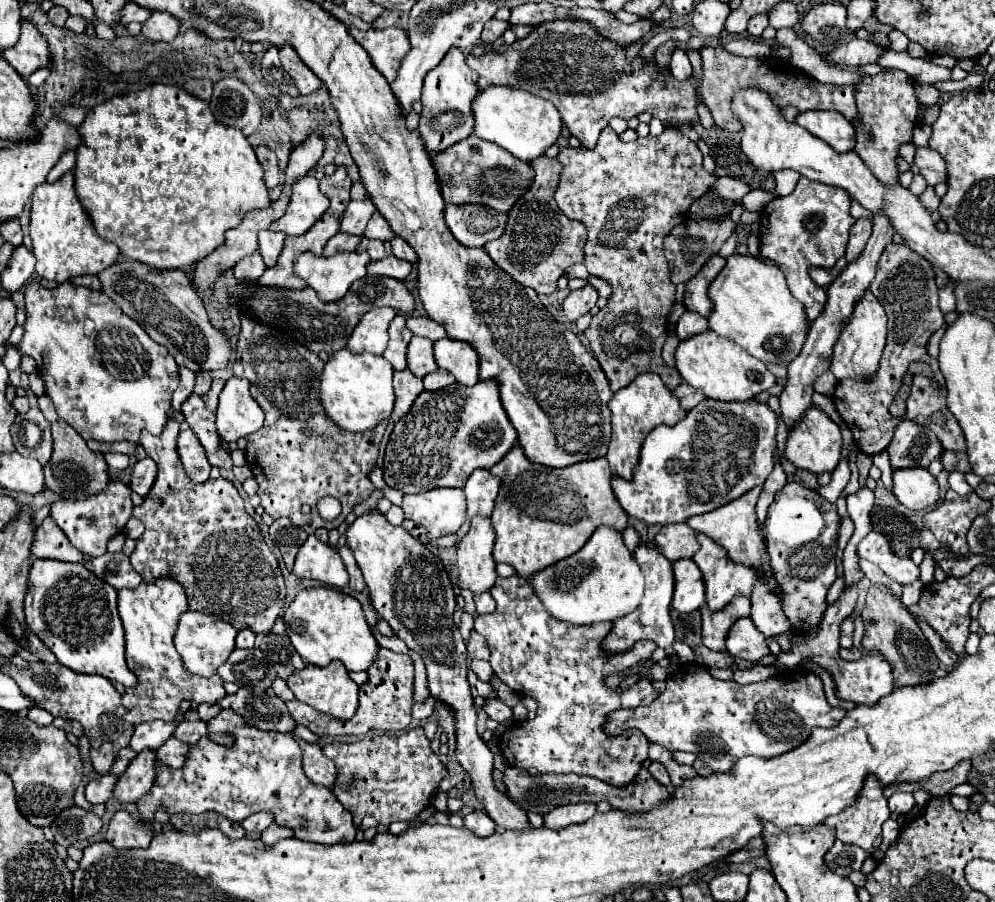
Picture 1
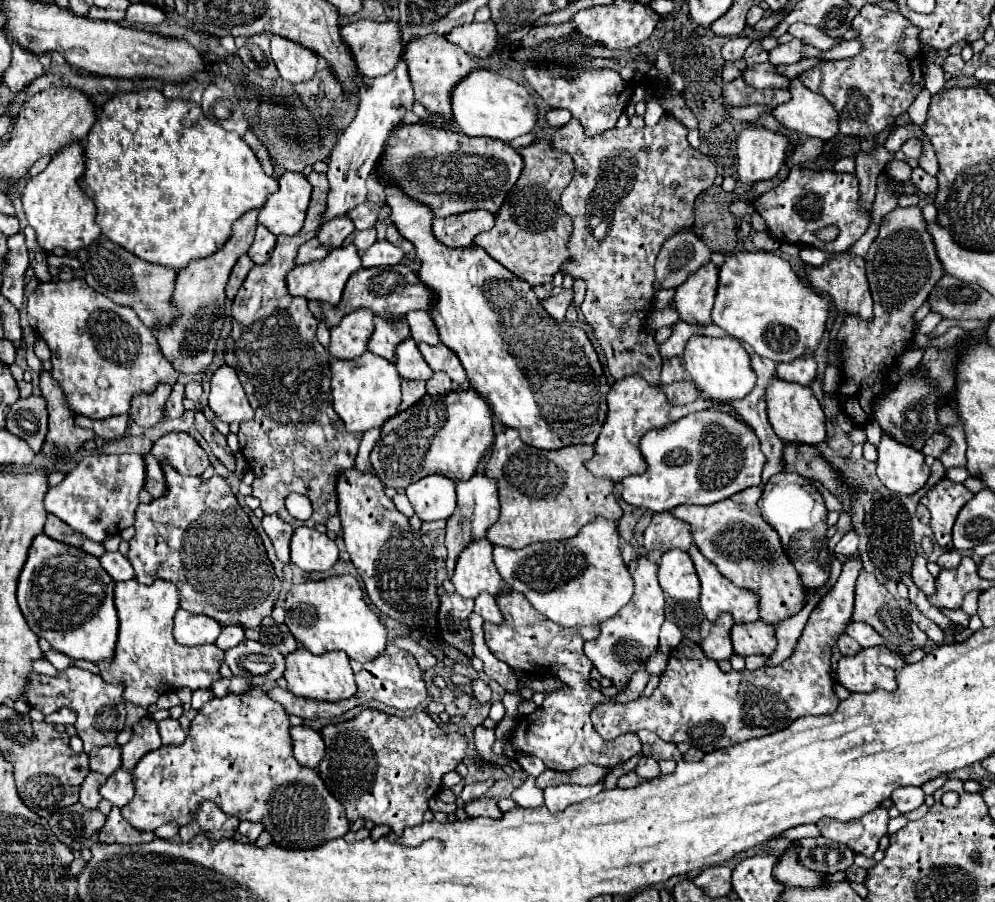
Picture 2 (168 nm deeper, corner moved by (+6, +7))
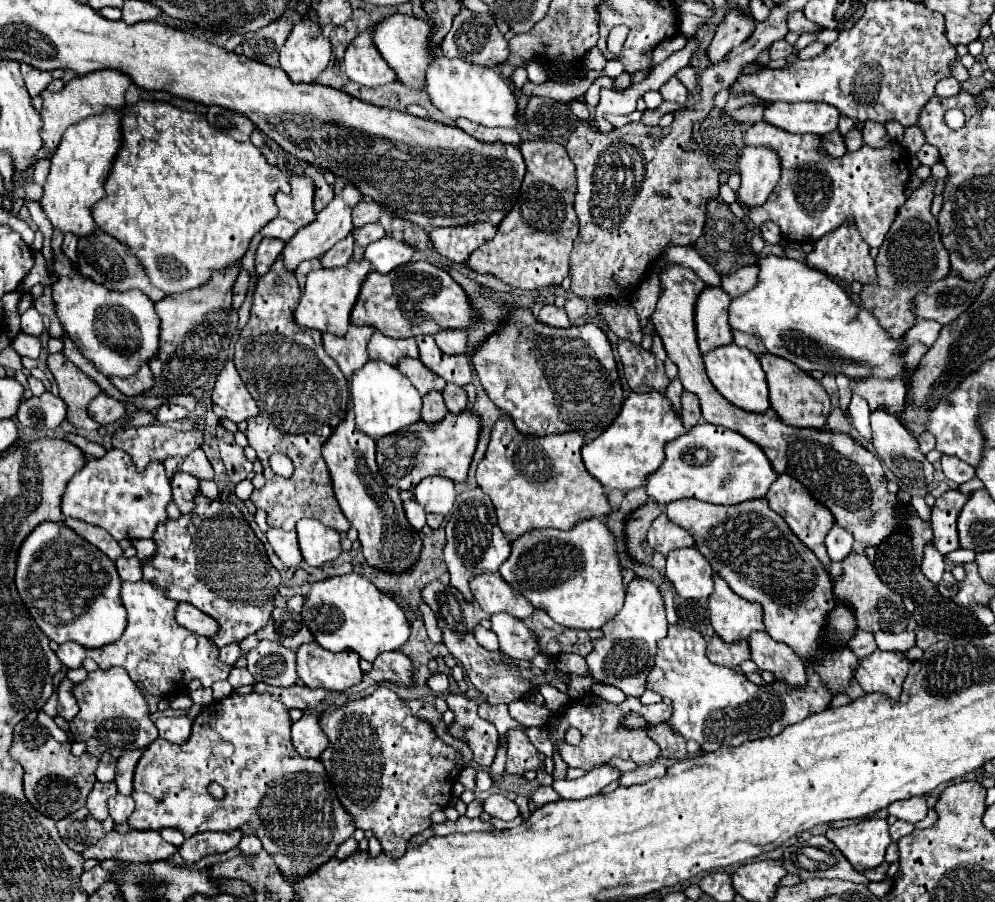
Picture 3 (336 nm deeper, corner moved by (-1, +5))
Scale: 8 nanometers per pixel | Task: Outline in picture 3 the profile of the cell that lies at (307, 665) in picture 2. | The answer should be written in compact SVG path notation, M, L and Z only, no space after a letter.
M309 642L297 650L297 674L307 688L325 688L345 692L351 686L357 686L363 678L359 668L357 652L331 654L319 644Z

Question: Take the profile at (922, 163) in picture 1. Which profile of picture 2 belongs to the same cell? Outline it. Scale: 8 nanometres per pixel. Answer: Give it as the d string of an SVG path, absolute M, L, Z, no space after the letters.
M910 138L902 144L902 152L908 156L908 158L918 158L922 154L922 140L918 138Z

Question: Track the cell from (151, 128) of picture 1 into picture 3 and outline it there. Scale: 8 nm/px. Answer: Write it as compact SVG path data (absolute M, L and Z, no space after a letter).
M139 100L137 104L125 106L123 108L123 116L121 116L121 148L113 160L111 172L105 180L105 196L97 202L95 210L93 210L93 218L95 224L105 232L111 234L113 238L117 238L119 242L123 242L131 254L135 254L139 258L139 262L145 266L145 272L151 278L151 284L157 286L159 290L163 290L167 296L169 294L177 294L177 292L185 292L191 288L197 288L201 284L205 284L211 276L211 270L221 270L227 268L231 264L235 264L237 260L243 258L243 254L249 248L251 238L269 222L277 216L277 206L275 206L275 194L281 192L289 192L289 182L287 176L277 168L271 166L263 154L251 144L251 142L237 142L231 140L231 136L215 130L209 126L207 118L195 112L187 112L187 110L179 110L177 106L169 104L169 102L161 102L161 100Z

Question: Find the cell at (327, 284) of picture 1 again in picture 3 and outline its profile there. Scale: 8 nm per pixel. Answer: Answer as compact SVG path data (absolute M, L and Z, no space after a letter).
M349 260L349 264L341 266L341 268L321 268L321 270L311 270L307 274L307 282L305 282L305 290L299 298L299 304L295 308L295 322L303 328L315 328L319 332L329 332L335 336L343 336L349 328L349 314L351 308L357 300L359 288L365 280L365 276L371 272L371 264L367 264L367 260Z

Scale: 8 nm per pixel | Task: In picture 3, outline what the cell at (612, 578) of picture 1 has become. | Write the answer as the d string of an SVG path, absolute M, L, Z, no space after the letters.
M603 518L581 520L573 530L567 532L545 528L521 536L511 544L511 556L499 566L499 574L515 592L523 594L535 608L545 610L557 624L567 628L603 628L609 620L613 620L619 614L625 602L623 570L619 564L615 536L611 534Z

